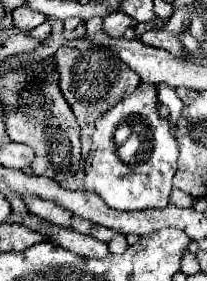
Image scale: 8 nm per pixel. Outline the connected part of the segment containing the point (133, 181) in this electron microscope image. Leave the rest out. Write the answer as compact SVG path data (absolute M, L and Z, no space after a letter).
M140 83L96 121L92 149L86 159L86 189L100 195L112 209L164 209L170 203L178 147L168 121L158 113L158 105L156 85Z

